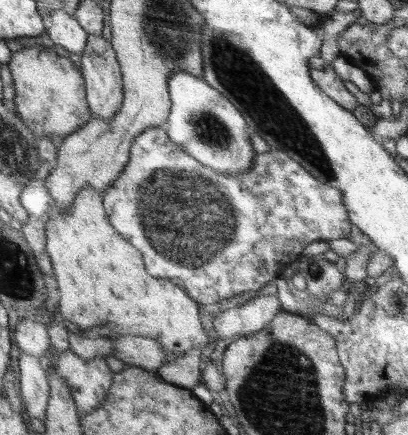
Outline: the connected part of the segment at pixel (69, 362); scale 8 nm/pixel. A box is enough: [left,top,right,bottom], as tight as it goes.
[49,348,115,418]

